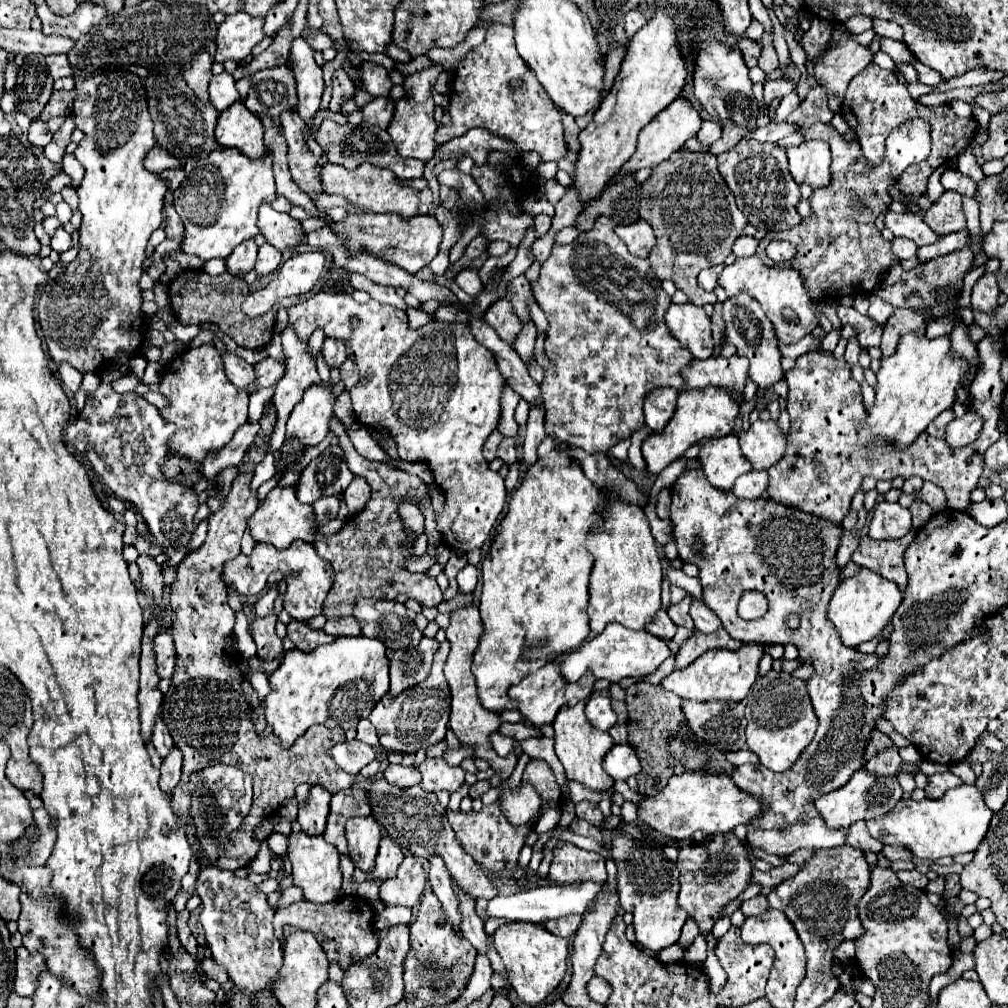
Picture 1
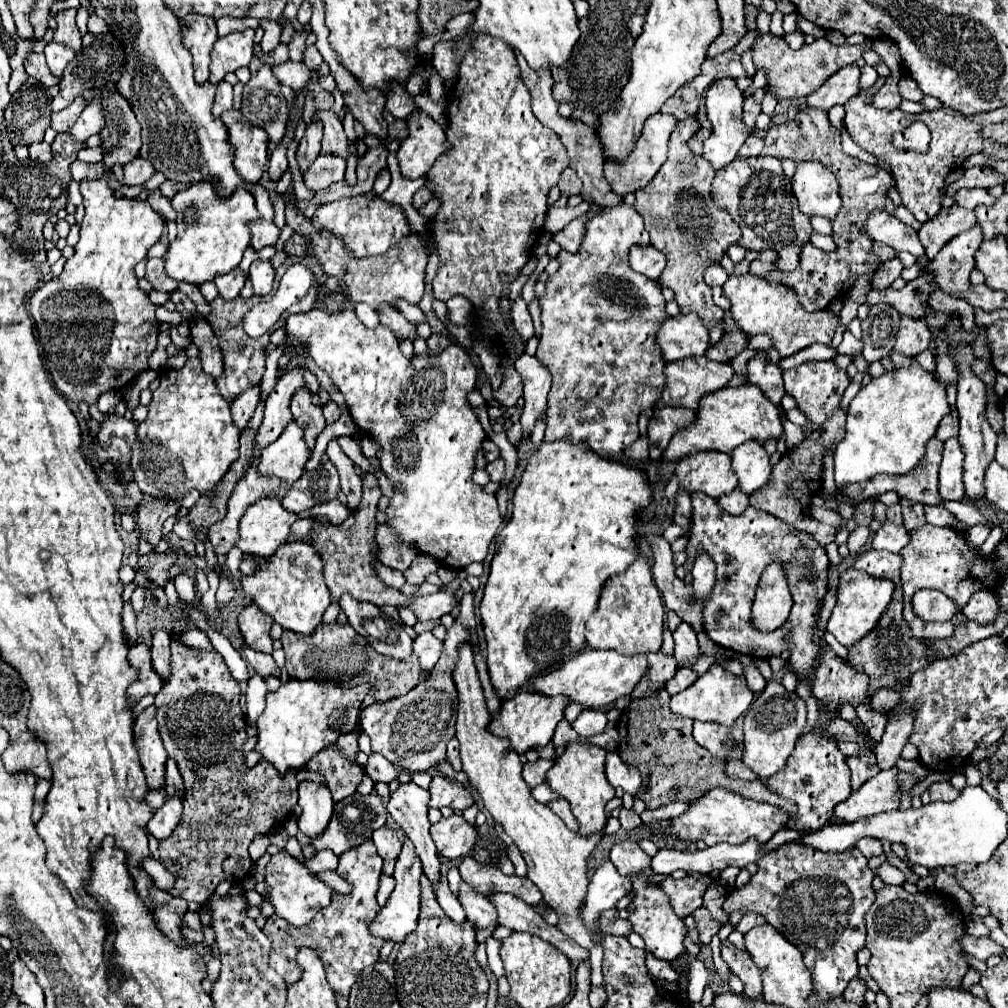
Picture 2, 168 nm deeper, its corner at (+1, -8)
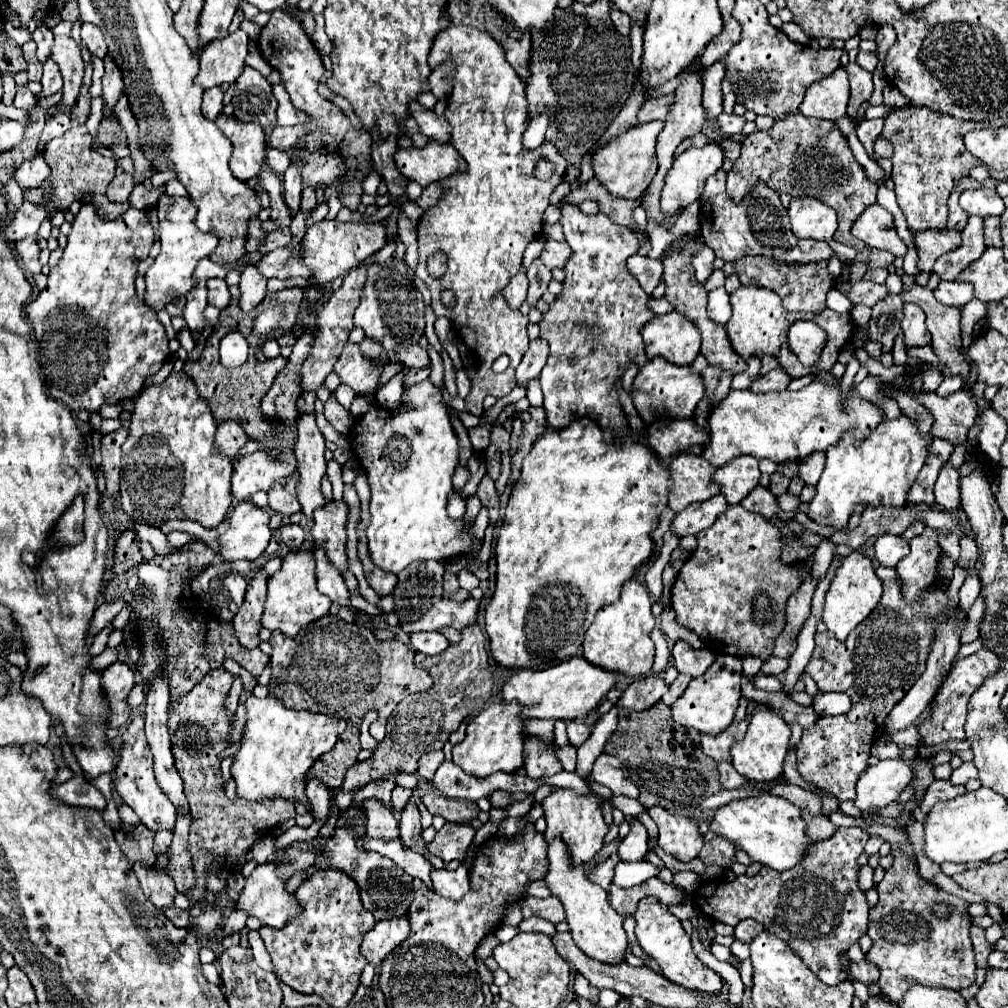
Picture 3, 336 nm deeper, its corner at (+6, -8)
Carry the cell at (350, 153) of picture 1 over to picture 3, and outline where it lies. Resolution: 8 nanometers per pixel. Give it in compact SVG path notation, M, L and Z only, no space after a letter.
M274 84L272 86L272 94L276 96L278 100L278 110L276 110L276 116L278 116L278 124L280 126L296 126L298 122L302 124L312 124L312 118L306 116L304 112L300 110L294 110L290 98L288 98L288 92L284 90L282 84Z

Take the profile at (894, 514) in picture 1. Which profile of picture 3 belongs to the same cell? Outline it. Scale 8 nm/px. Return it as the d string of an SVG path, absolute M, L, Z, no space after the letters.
M884 534L884 536L880 536L880 538L876 540L874 550L876 550L876 560L878 560L882 566L896 568L898 560L902 560L902 558L910 552L910 546L908 546L908 542L906 542L902 536Z

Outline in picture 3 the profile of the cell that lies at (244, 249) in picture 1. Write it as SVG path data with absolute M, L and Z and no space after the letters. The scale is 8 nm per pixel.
M212 278L212 280L208 280L206 288L208 288L208 304L210 306L216 306L222 310L230 304L230 292L228 292L228 286L224 280Z

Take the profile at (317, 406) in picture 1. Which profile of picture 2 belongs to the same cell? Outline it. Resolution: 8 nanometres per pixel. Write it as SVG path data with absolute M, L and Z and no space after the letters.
M295 420L283 430L283 434L269 444L259 462L261 474L275 474L283 480L283 488L289 488L301 474L309 460L309 448L303 440L303 430Z

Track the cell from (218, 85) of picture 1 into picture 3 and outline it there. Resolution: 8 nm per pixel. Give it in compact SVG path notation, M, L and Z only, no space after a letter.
M216 86L216 88L208 88L204 90L204 102L202 102L202 114L208 118L208 120L216 120L216 116L220 114L222 110L222 90Z

